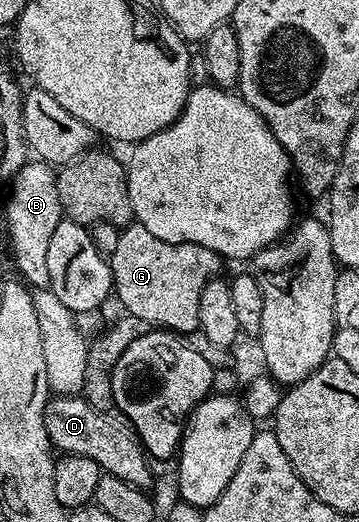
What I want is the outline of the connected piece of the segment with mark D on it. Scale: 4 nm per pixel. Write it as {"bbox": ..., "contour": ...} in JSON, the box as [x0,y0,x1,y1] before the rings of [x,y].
{"bbox":[45,395,153,489],"contour":[[[58,395],[50,398],[45,406],[45,428],[49,439],[58,452],[79,457],[91,457],[101,467],[102,472],[114,475],[131,485],[149,489],[153,483],[151,460],[145,453],[140,439],[133,434],[128,426],[120,427],[112,423],[96,407],[92,407],[84,397],[76,395]]]}

